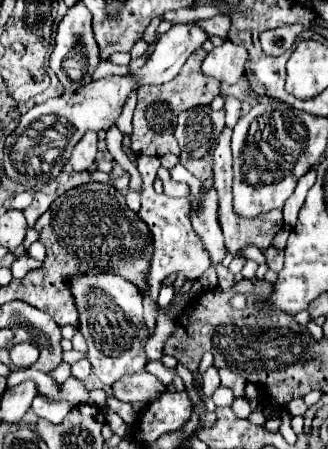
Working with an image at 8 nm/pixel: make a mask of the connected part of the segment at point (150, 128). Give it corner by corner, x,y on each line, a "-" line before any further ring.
198,48
190,54
190,58
186,60
186,64
182,66
180,74
164,84
164,86
142,86
136,94
138,94
138,104
136,104
136,112
134,112
134,132
132,132
132,150
134,154
144,154
144,156
164,156
168,152
178,154
178,142
174,138
174,128
176,128
176,118
182,110
194,108
194,106
204,106
210,104
220,92
218,86
220,82
216,82
216,78
208,78
204,74
200,74
200,62
204,60
204,50

